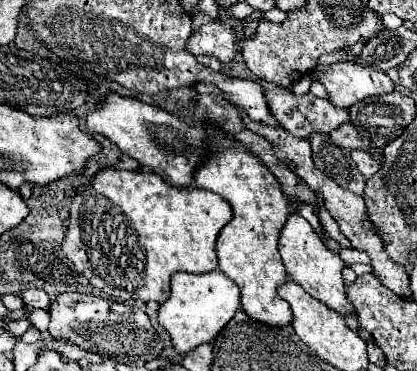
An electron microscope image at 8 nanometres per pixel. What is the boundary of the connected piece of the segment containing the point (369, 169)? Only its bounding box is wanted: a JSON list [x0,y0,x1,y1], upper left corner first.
[352,151,380,179]

